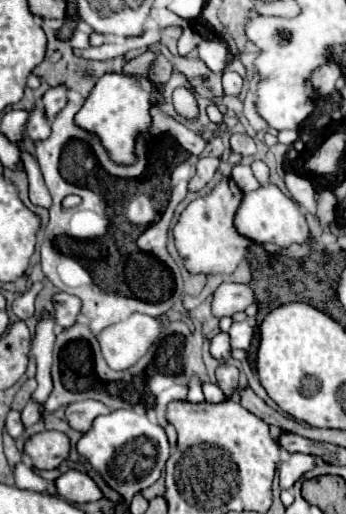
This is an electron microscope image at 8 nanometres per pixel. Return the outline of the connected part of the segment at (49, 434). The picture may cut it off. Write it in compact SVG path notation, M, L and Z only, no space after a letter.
M39 431L25 441L23 453L35 469L55 469L69 455L69 439L59 431Z

